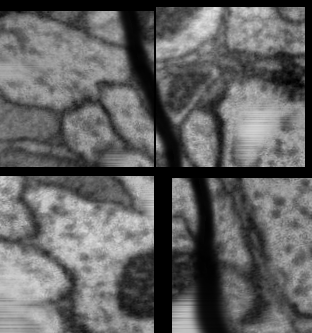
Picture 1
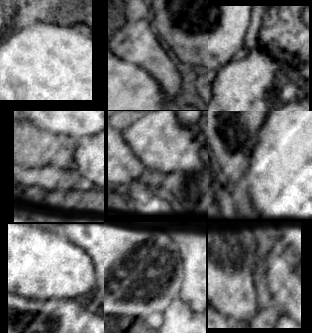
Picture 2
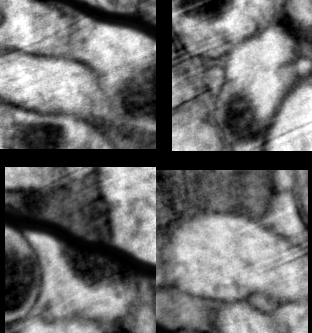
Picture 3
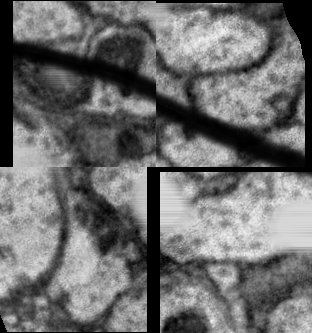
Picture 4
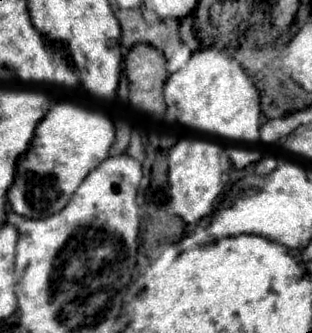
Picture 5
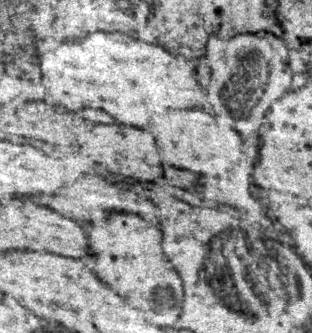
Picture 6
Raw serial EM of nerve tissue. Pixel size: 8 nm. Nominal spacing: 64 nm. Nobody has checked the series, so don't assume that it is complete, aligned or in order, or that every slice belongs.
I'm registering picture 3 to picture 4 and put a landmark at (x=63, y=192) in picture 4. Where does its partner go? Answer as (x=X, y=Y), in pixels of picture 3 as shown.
(x=96, y=172)

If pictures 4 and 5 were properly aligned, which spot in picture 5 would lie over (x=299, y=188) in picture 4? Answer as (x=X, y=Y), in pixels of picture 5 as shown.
(x=190, y=65)

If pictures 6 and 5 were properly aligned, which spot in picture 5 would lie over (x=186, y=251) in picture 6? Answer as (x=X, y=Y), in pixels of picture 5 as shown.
(x=96, y=193)

